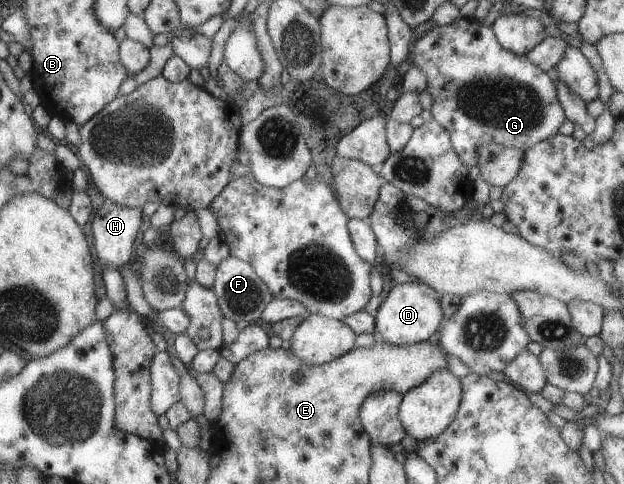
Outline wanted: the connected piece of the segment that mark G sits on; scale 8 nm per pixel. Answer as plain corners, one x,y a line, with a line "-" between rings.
459,16
449,25
435,26
412,43
409,56
413,66
426,75
426,92
431,95
433,118
447,130
455,153
469,169
479,163
479,146
495,142
525,152
536,143
557,134
560,125
565,121
566,113
548,73
537,67
526,54
517,55
506,50
497,41
492,26
485,25
485,22

